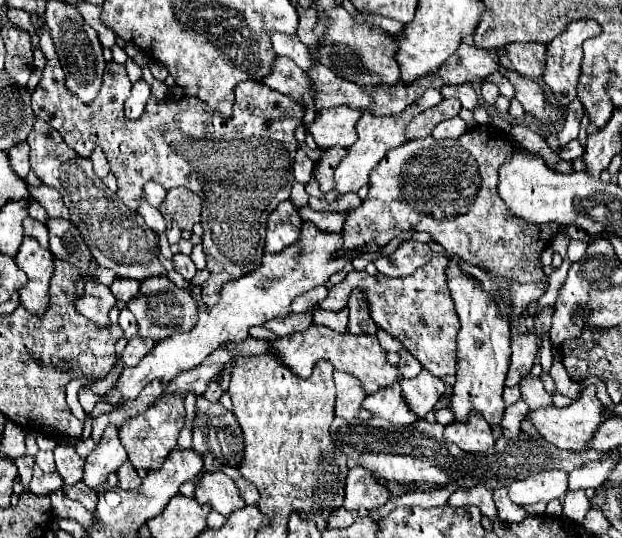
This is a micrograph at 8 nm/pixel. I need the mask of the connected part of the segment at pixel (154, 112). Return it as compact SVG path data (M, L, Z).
M46 25L38 33L38 37L40 37L40 51L46 57L46 67L42 69L42 79L36 91L32 93L34 115L46 121L50 127L54 127L64 137L68 147L74 147L74 151L78 151L78 155L82 157L90 157L94 147L100 147L106 153L112 175L118 181L118 199L130 211L134 213L138 211L138 201L142 199L142 187L148 181L156 181L164 189L172 189L186 183L190 191L198 193L204 199L200 223L204 227L204 253L208 259L206 269L210 271L210 279L202 285L202 299L210 307L216 305L224 283L232 279L240 279L246 273L260 267L264 255L268 215L270 211L276 209L278 203L290 199L290 189L294 183L292 161L298 149L294 131L302 123L302 107L298 107L298 103L290 103L288 95L282 95L260 81L242 81L236 87L236 103L230 119L222 119L218 111L210 111L206 103L198 99L182 99L182 101L164 99L160 103L150 99L142 117L132 121L124 115L124 101L130 97L130 87L132 87L124 65L110 61L106 65L104 85L96 101L84 105L78 103L78 99L74 99L74 95L70 95L70 91L66 91L64 87L62 65L58 63L58 55L54 55L54 45L50 43Z

